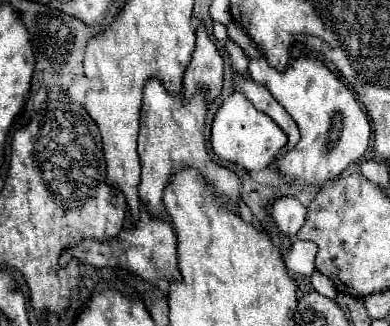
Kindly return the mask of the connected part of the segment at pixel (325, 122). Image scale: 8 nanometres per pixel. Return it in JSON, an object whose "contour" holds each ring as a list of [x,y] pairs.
{"contour":[[[299,56],[287,66],[287,70],[277,72],[265,58],[259,58],[251,60],[249,76],[255,82],[265,84],[299,126],[299,144],[277,160],[277,168],[287,180],[297,186],[323,184],[337,178],[365,154],[371,136],[371,122],[353,92],[321,60]]]}

